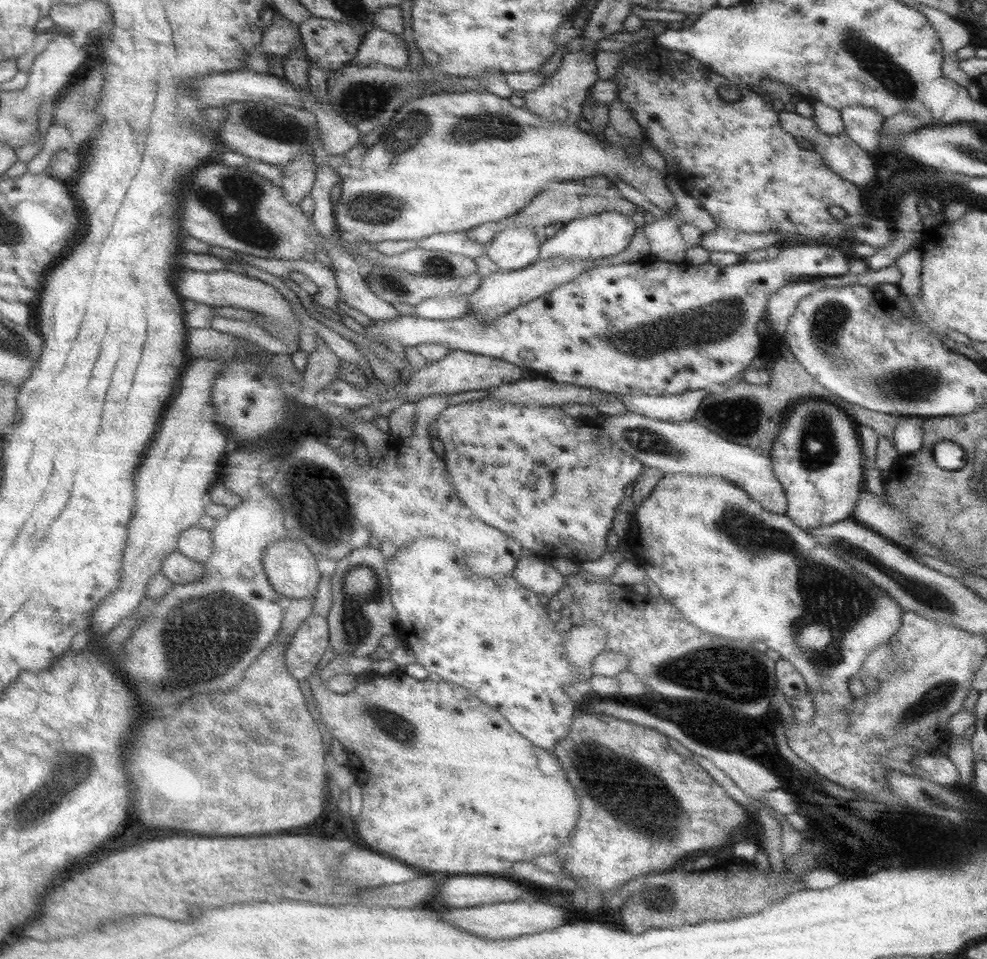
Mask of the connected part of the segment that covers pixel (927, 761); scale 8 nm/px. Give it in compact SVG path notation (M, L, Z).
M927 754L922 758L914 759L913 763L920 768L917 777L921 779L944 786L958 785L960 773L957 766L946 755Z

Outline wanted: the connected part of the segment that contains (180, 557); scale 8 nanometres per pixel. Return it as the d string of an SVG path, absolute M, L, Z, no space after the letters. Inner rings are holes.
M180 551L171 552L164 559L160 571L175 584L198 582L205 575L203 563L190 560Z

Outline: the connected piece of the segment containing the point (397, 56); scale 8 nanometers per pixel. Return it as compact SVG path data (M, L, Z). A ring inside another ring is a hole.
M376 26L363 36L358 50L358 55L346 62L344 67L378 63L403 69L410 58L408 42L403 35L398 36Z

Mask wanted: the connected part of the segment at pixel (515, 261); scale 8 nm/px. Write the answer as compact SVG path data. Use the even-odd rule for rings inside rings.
M510 225L498 231L488 243L487 255L500 271L520 270L532 266L541 251L537 230L530 226Z

